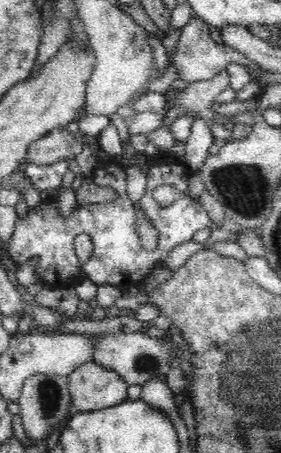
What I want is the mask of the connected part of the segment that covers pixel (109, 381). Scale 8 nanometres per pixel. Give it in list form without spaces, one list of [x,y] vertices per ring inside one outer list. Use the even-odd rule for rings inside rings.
[[[96,362],[82,364],[68,379],[71,407],[77,412],[111,408],[129,398],[129,384]]]

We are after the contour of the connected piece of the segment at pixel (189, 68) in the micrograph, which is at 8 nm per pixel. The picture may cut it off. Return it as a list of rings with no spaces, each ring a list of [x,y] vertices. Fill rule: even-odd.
[[[193,14],[189,23],[181,28],[181,34],[176,44],[176,52],[172,59],[172,64],[179,72],[179,79],[188,82],[210,80],[221,70],[226,70],[226,65],[233,61],[248,68],[252,80],[256,81],[257,77],[264,73],[264,70],[241,52],[230,48],[226,44],[220,45],[214,41],[210,35],[208,25],[203,18]]]

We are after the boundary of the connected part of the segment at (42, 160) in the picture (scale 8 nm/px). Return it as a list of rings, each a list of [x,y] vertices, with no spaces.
[[[60,128],[35,140],[28,147],[25,160],[30,164],[49,165],[82,152],[82,141]]]

